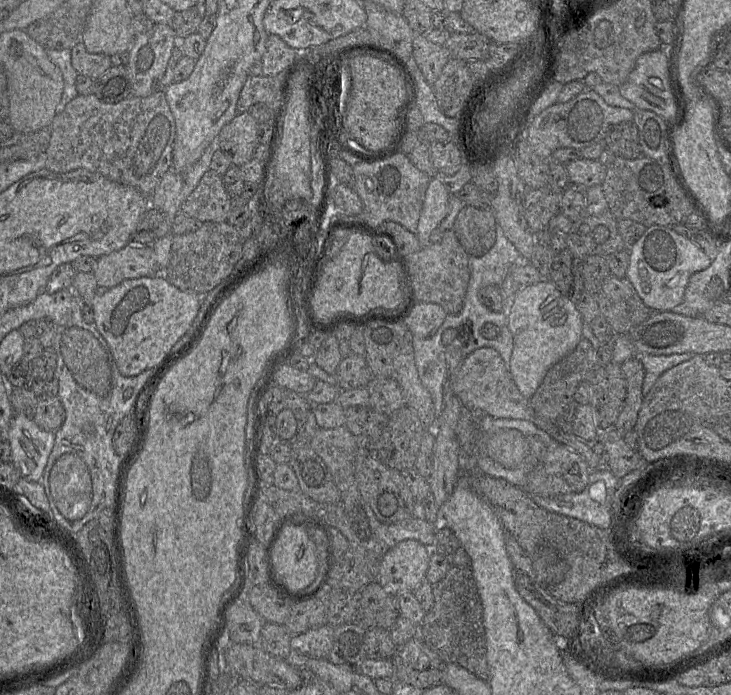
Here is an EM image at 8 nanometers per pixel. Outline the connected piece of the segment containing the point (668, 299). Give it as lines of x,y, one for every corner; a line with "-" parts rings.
654,225
630,247
626,279
633,285
643,303
654,312
672,311
684,299
692,274
708,268
711,259
691,240
679,235
671,227

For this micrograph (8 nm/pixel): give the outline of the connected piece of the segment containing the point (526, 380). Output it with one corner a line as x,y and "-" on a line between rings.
549,279
521,287
509,302
506,316
507,326
513,338
508,371
519,392
526,399
530,399
547,371
576,348
582,339
583,320
574,301
564,296

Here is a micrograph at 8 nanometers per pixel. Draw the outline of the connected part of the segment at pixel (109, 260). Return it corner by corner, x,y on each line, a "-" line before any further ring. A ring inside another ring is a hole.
130,242
120,250
98,257
93,274
100,290
107,290
126,279
158,275
160,266
151,245

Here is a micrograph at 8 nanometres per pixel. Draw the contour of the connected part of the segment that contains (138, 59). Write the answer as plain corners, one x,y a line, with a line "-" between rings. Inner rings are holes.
155,24
150,31
136,34
127,52
132,95
146,97
160,89
160,81
172,57
172,51
178,42
179,40
171,24

